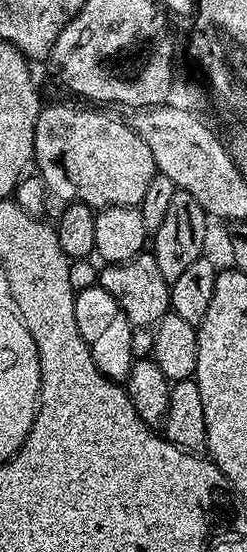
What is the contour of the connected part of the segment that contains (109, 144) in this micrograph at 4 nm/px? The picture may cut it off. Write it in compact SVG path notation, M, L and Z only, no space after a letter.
M44 106L39 112L39 120L37 121L37 129L35 130L35 158L34 166L39 166L39 171L43 174L43 183L56 195L57 198L63 199L64 204L68 203L84 203L86 207L92 209L102 209L104 207L138 207L139 202L145 197L145 189L149 189L149 181L153 181L153 177L157 174L155 162L153 161L153 153L149 149L149 145L145 145L145 141L141 141L141 137L128 125L122 118L114 119L111 115L106 115L106 110L91 109L95 111L86 111L83 107L51 107Z

